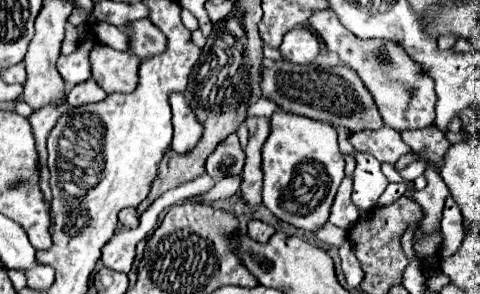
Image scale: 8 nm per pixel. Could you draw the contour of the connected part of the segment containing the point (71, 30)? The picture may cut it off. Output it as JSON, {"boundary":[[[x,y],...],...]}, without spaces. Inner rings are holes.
{"boundary":[[[67,21],[65,25],[65,37],[61,45],[61,54],[69,55],[77,48],[77,30]]]}

